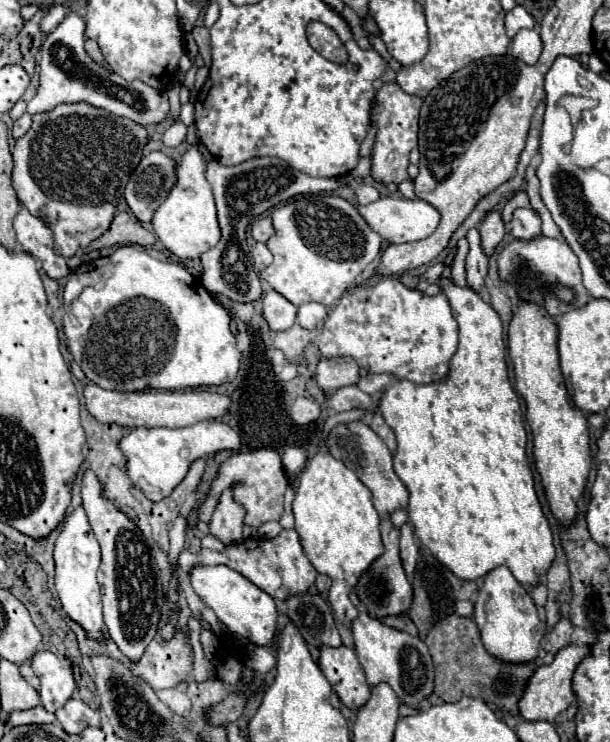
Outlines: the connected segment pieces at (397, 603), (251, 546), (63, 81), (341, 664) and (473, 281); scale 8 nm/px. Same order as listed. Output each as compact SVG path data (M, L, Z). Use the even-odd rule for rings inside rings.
M388 517L382 519L380 533L382 533L382 543L384 543L386 551L362 573L362 577L358 579L358 583L354 587L360 603L364 603L368 615L374 617L374 619L384 619L388 615L408 613L408 609L412 605L412 585L406 579L406 573L404 573L404 567L402 567L402 561L400 561L400 555L398 555L400 533L398 533L398 529L392 527Z
M284 529L280 531L278 537L274 539L244 539L242 543L228 545L224 551L212 551L212 549L202 549L198 553L200 565L226 565L246 579L250 579L256 587L266 591L274 599L288 599L292 595L302 595L308 591L310 585L314 585L318 571L312 567L310 559L304 553L304 547L300 543L300 535L296 529Z
M68 13L64 21L44 39L42 59L40 59L40 87L36 97L28 103L28 113L34 115L34 113L50 111L60 103L86 101L114 115L128 117L140 125L162 123L170 113L166 91L154 89L144 81L126 81L120 75L92 63L92 59L88 59L84 51L84 29L86 29L84 19L78 13ZM90 75L96 75L98 81L96 83L90 81Z
M344 645L336 649L322 647L318 665L348 709L358 711L368 701L370 685L366 683L360 661L352 649Z
M470 229L466 235L470 243L470 253L466 257L466 273L468 273L468 287L476 293L482 293L484 281L488 275L488 257L480 249L480 235L478 229Z

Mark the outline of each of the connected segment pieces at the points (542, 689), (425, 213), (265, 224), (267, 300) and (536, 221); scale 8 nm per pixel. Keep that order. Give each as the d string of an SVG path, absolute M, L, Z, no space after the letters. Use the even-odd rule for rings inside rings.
M570 645L570 647L556 653L556 659L552 665L540 665L534 669L534 673L530 675L530 679L524 687L524 695L518 701L518 713L524 721L564 723L576 715L578 703L576 703L576 697L572 693L572 675L574 675L576 665L580 663L582 657L588 655L588 651L590 651L590 647Z
M380 197L378 201L360 207L358 205L360 215L368 221L368 225L388 243L408 243L408 241L420 241L426 239L428 235L432 235L432 231L438 227L440 223L440 213L436 211L436 207L432 207L428 201L422 199L404 199L404 197Z
M256 217L252 221L252 239L266 243L272 237L272 221L270 217Z
M268 291L264 297L264 317L272 331L286 331L296 323L296 307L276 291Z
M516 209L510 221L510 233L518 241L532 241L542 235L542 221L532 209Z

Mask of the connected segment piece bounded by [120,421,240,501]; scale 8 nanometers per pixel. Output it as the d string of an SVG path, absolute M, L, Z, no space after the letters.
M200 421L182 429L132 429L122 437L120 449L128 459L128 477L148 499L160 501L172 493L172 489L184 479L188 467L198 457L208 457L224 449L240 449L240 435L222 421Z

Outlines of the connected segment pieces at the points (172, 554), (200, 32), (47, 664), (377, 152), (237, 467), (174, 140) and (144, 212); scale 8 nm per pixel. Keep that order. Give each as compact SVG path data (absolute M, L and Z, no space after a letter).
M180 515L170 531L170 551L168 551L168 561L172 565L172 571L178 569L178 555L184 549L184 535L186 535L186 519Z
M194 27L192 35L200 47L200 57L204 59L204 65L210 67L210 33L206 27Z
M38 651L30 665L40 679L40 699L46 711L54 713L72 697L76 683L70 667L64 667L56 655L50 651Z
M390 83L384 85L376 93L376 105L372 109L372 121L378 125L376 145L372 149L372 177L382 183L396 183L412 181L408 175L408 153L418 145L419 113L422 99L408 95L400 89L400 85Z
M260 449L260 451L248 451L248 453L234 453L232 457L228 457L220 465L216 479L210 485L210 493L198 509L198 519L208 523L212 519L218 497L222 495L224 489L230 489L234 499L246 507L248 525L260 527L266 521L278 521L282 515L282 501L284 501L286 487L288 487L288 479L284 475L282 461L280 461L280 455L276 451Z
M176 121L172 127L166 129L162 141L166 147L178 147L186 137L186 125L182 121Z
M150 151L132 173L124 189L124 199L142 223L150 223L174 185L176 161L162 151Z

